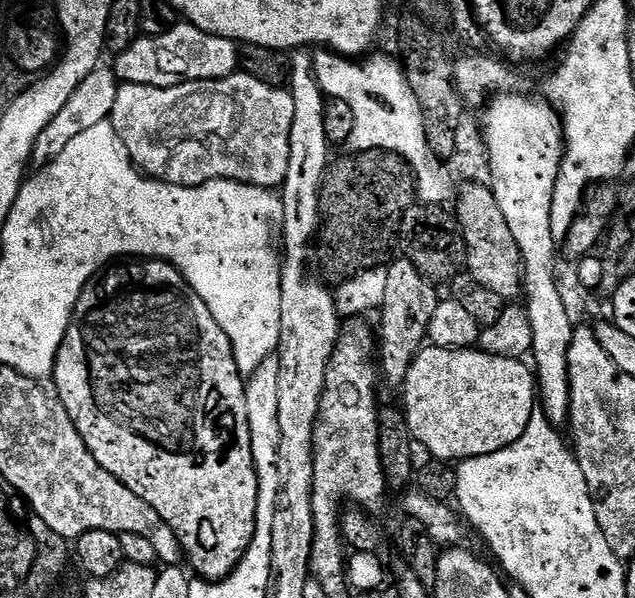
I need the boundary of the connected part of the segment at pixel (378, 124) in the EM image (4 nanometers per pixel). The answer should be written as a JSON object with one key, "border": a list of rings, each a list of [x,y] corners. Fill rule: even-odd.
{"border":[[[330,50],[316,51],[313,57],[319,62],[319,71],[315,76],[323,76],[323,84],[331,88],[331,93],[346,97],[348,104],[354,108],[355,130],[351,142],[355,148],[370,147],[372,144],[381,144],[383,148],[393,146],[399,150],[407,150],[407,159],[411,160],[419,152],[418,148],[422,149],[425,144],[422,110],[410,89],[406,74],[399,70],[394,76],[386,58],[375,55],[358,60]],[[374,68],[379,68],[379,72],[371,73]]]}

